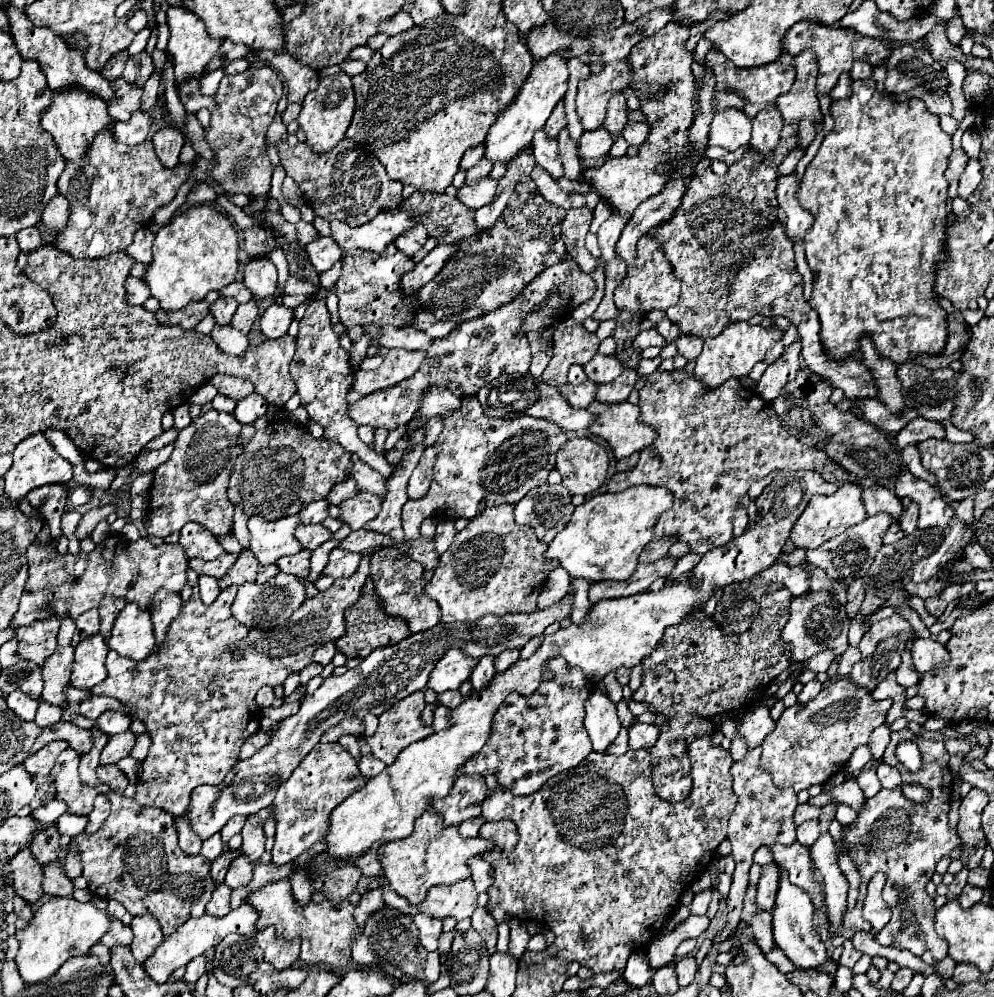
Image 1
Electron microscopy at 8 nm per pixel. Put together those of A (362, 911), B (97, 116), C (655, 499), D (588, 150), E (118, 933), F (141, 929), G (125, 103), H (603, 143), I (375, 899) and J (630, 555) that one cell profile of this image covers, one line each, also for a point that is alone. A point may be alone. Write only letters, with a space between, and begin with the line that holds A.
A I
B
C J
D H
E
F
G

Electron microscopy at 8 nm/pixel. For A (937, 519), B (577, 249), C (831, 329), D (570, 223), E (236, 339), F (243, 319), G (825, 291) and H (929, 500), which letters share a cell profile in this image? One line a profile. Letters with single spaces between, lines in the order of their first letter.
A H
B D
C G
E
F

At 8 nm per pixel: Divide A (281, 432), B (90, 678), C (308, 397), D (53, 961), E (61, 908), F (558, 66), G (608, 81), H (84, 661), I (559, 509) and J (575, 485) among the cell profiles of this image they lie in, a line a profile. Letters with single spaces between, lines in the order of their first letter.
A
B H
C
D E
F
G
I
J

